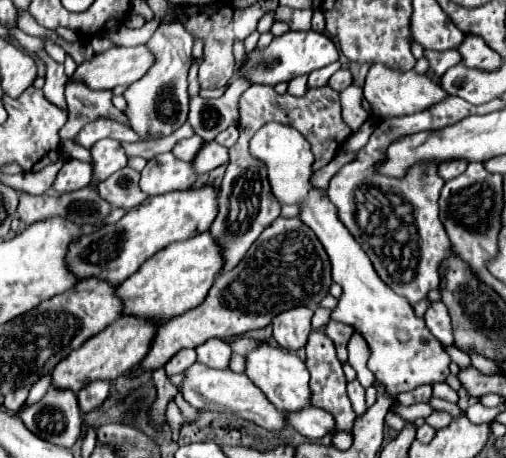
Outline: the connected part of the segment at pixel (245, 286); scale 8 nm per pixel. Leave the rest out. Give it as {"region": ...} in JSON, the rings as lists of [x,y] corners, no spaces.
{"region":[[[277,218],[249,248],[245,258],[229,272],[219,274],[203,304],[175,316],[157,328],[157,336],[139,372],[161,368],[181,348],[197,348],[209,338],[227,340],[247,330],[265,328],[283,310],[317,306],[331,286],[331,262],[309,226],[299,218]]]}

